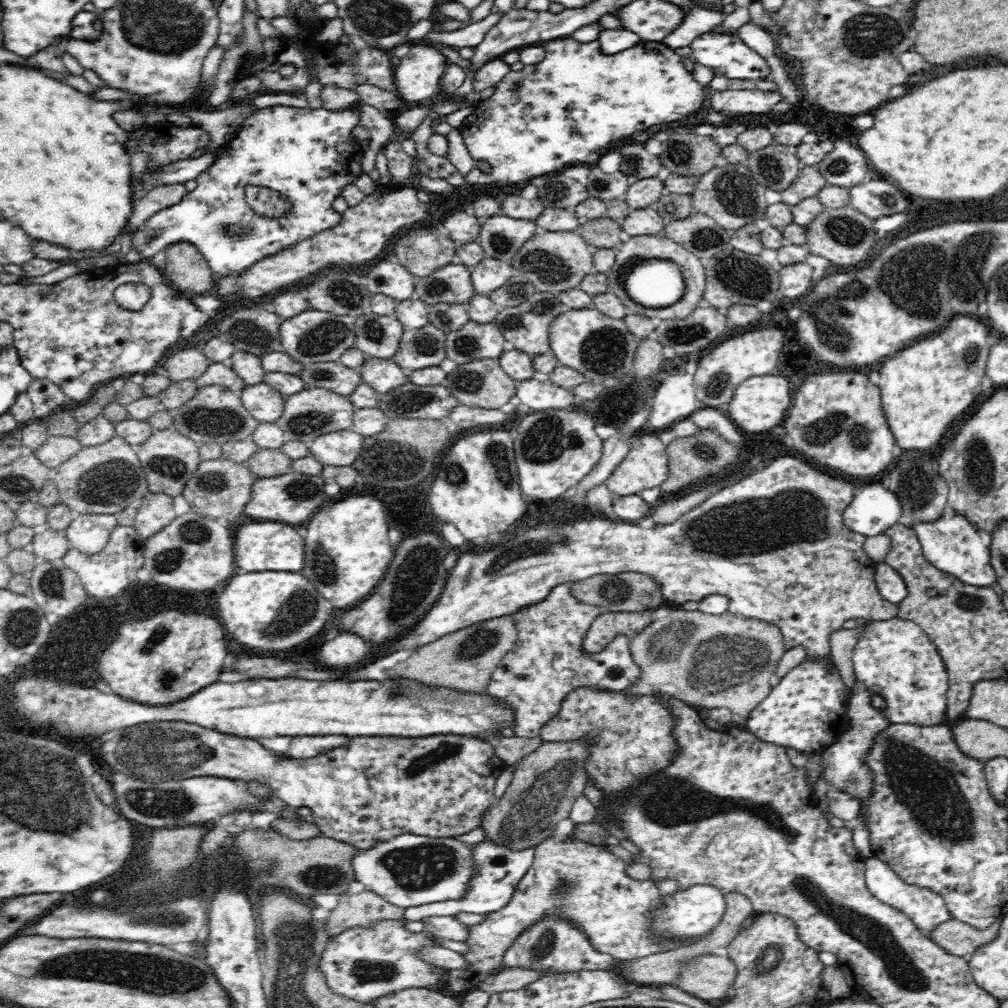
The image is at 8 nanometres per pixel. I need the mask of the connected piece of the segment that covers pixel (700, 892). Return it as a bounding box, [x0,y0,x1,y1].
[653,885,726,939]

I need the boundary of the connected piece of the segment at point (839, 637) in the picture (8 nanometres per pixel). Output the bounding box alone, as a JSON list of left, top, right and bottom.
[828,626,863,693]

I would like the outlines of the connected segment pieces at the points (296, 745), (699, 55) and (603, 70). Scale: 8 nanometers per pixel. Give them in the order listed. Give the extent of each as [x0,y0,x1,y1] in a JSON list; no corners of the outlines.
[[278,735,349,759],[691,32,771,79],[458,36,706,184]]

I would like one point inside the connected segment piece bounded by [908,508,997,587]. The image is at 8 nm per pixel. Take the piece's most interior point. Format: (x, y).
(951, 543)

